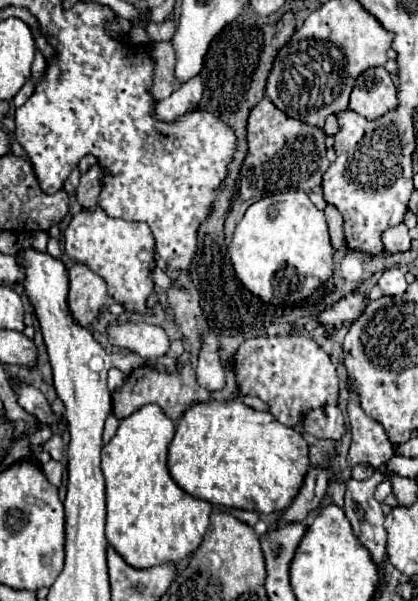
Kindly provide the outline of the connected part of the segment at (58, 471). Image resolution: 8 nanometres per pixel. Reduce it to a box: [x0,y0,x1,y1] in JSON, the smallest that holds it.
[42,459,63,487]

